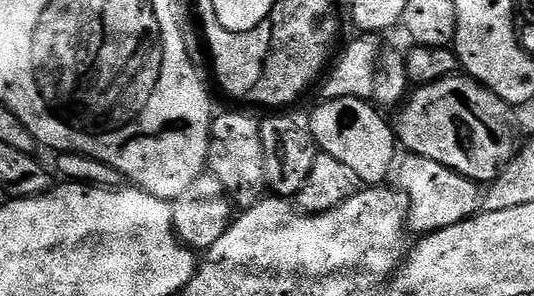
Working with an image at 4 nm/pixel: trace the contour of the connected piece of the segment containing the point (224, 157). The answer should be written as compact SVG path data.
M221 115L214 118L209 141L209 161L207 164L211 174L224 185L229 192L232 202L238 208L248 209L255 203L261 202L267 191L265 182L265 158L261 144L261 123L249 115Z

